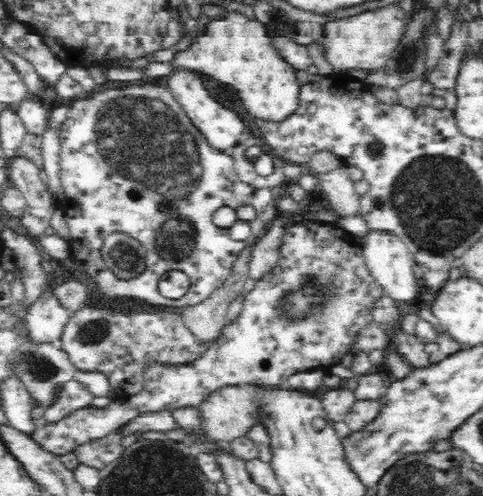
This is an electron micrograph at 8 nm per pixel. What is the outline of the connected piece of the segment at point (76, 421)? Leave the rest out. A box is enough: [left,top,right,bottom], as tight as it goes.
[30,219,383,457]

